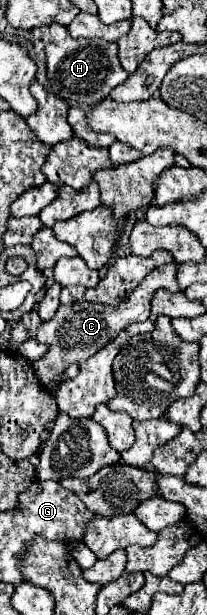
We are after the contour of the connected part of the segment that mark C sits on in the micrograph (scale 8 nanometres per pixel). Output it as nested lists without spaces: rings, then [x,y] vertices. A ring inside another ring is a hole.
[[[176,262],[154,268],[142,280],[142,284],[118,308],[110,308],[110,306],[102,306],[102,304],[84,304],[84,302],[82,304],[60,306],[56,316],[50,322],[42,322],[38,332],[36,332],[38,342],[42,342],[42,344],[46,344],[50,348],[46,352],[46,356],[42,356],[42,360],[36,360],[32,364],[34,370],[36,370],[38,380],[44,386],[50,386],[50,382],[54,378],[58,378],[70,364],[84,362],[90,356],[94,356],[98,352],[98,348],[104,348],[126,326],[130,326],[134,322],[148,320],[148,316],[150,316],[150,300],[152,300],[152,296],[154,296],[154,292],[158,288],[166,288],[170,292],[178,292],[176,272],[178,272],[178,264]]]

